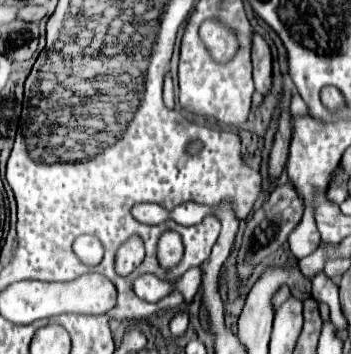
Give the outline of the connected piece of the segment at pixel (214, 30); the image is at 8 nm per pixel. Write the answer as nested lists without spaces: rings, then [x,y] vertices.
[[[207,19],[199,27],[199,37],[203,39],[211,57],[219,63],[233,59],[239,49],[239,41],[237,41],[235,31],[231,27],[227,27],[225,23],[221,23],[219,19]]]

